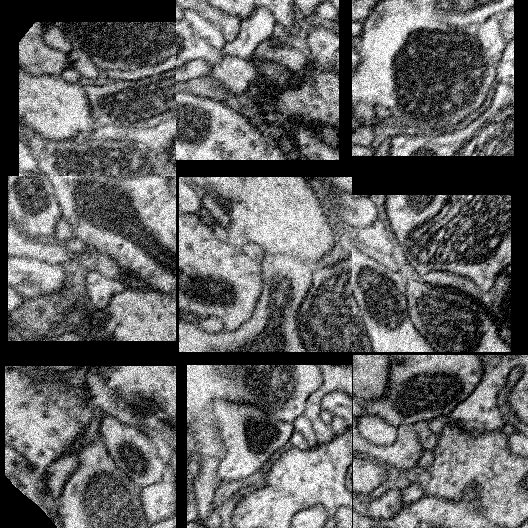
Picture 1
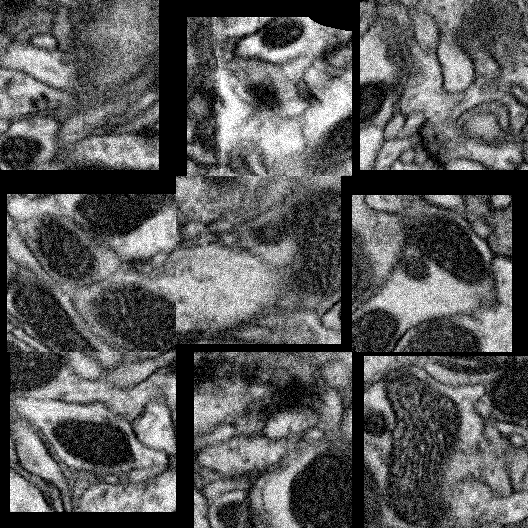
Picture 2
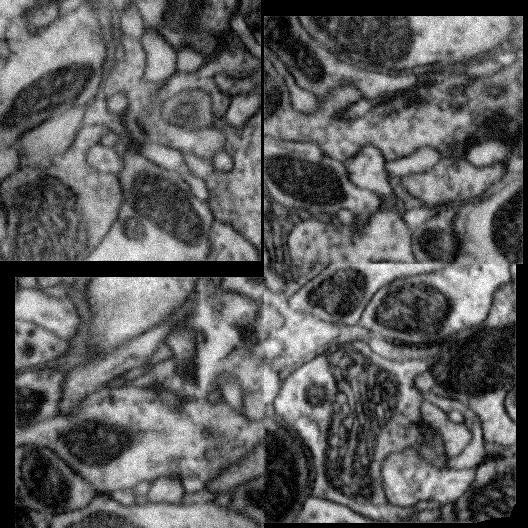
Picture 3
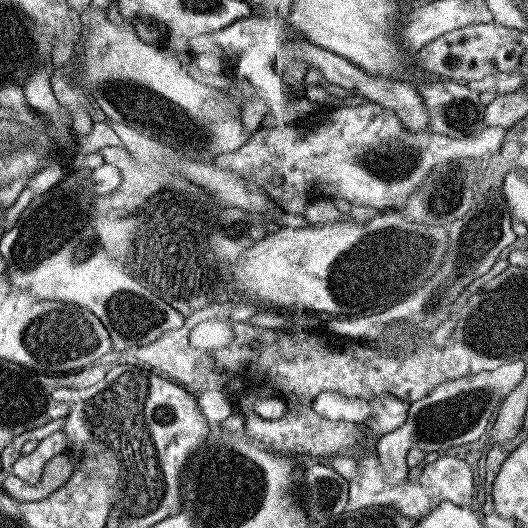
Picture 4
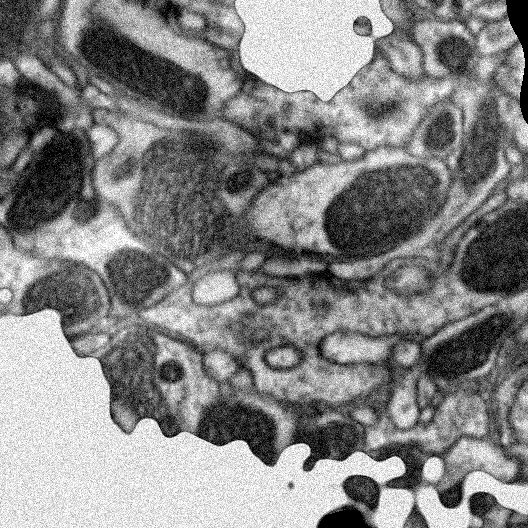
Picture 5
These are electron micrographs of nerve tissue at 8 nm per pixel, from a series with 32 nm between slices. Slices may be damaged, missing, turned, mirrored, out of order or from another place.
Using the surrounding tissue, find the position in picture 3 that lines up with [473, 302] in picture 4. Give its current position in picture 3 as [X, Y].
[270, 67]

